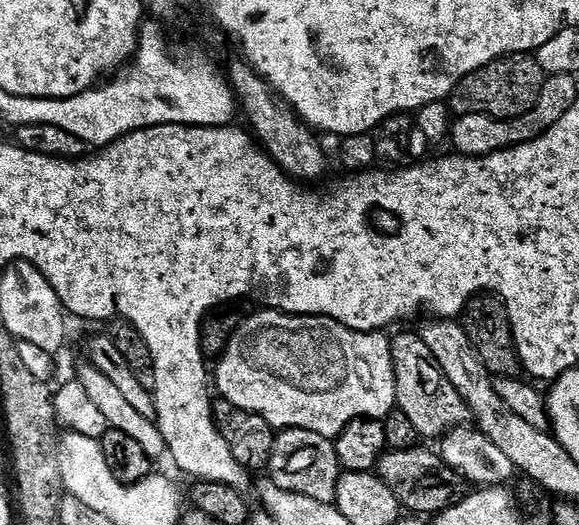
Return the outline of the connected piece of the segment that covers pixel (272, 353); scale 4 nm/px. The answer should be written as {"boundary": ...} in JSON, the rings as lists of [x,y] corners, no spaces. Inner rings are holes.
{"boundary":[[[268,308],[260,309],[260,314],[247,318],[228,337],[222,347],[223,355],[219,363],[213,366],[213,386],[218,397],[224,402],[233,404],[242,410],[253,412],[261,416],[272,428],[286,428],[288,430],[308,430],[317,432],[321,436],[332,440],[339,437],[339,433],[349,424],[358,418],[386,418],[390,410],[396,409],[395,401],[395,373],[393,372],[393,356],[391,355],[391,338],[383,332],[372,332],[370,330],[351,330],[348,326],[342,326],[332,318],[321,318],[318,316],[304,316],[301,314],[284,314],[279,310]]]}

